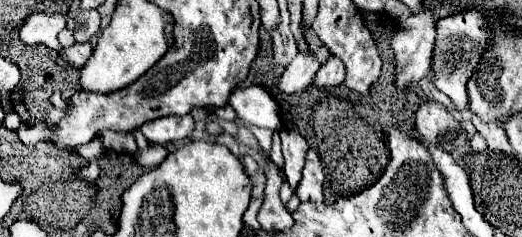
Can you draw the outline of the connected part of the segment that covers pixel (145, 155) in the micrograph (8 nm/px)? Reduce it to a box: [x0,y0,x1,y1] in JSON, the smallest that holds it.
[137,146,167,168]

